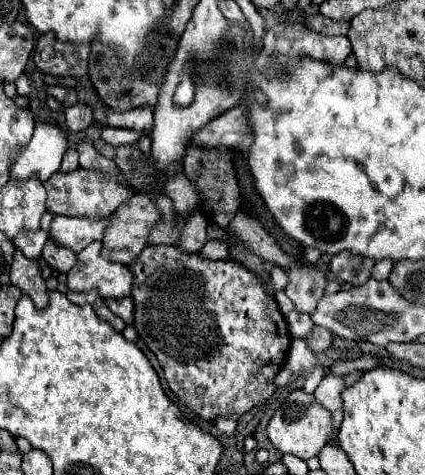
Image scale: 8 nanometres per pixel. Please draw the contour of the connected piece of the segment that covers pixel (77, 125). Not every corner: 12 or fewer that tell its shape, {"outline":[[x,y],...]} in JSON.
{"outline":[[83,102],[65,110],[67,128],[81,132],[93,124],[91,106]]}

